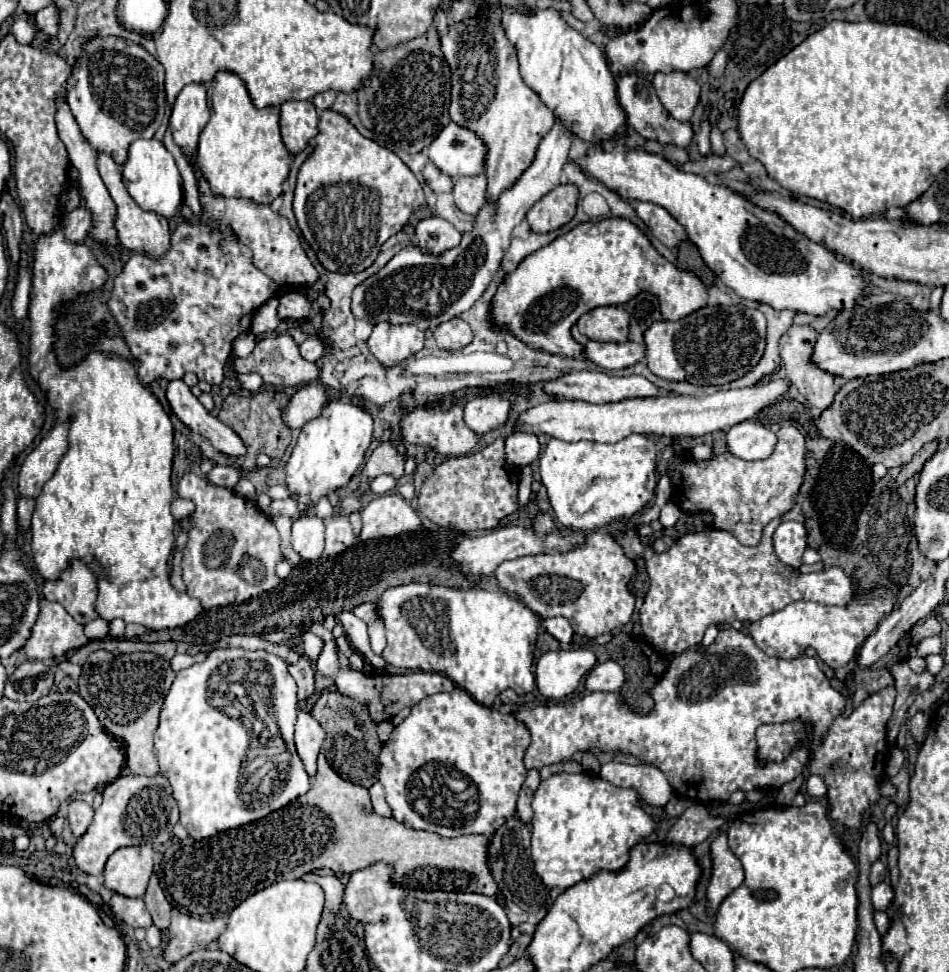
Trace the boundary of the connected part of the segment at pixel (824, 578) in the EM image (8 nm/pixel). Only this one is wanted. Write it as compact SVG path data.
M773 519L763 527L759 545L745 547L729 531L697 531L675 541L671 549L657 555L645 547L635 533L619 537L611 533L625 555L645 559L649 573L649 591L639 609L639 623L649 641L667 653L683 653L701 643L709 625L733 621L759 621L761 617L783 609L785 605L809 599L823 605L847 605L853 597L853 583L841 567L829 567L825 573L801 575L793 567L779 561L773 551L771 535L781 519Z

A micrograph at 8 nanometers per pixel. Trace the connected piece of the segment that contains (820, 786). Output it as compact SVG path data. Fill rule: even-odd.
M810 775L806 783L806 793L814 798L822 798L827 794L827 787L824 779L818 775Z

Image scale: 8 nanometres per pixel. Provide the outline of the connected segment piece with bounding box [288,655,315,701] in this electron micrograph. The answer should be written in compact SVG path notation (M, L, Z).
M307 655L301 657L297 665L289 665L288 671L293 675L293 679L297 681L297 685L299 685L299 693L297 695L299 695L301 701L315 693L315 671L313 671L311 659L307 659Z

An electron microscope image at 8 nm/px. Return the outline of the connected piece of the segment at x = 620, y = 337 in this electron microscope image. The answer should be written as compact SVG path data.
M597 307L585 313L577 327L587 339L623 343L629 333L629 319L631 315L623 307Z

